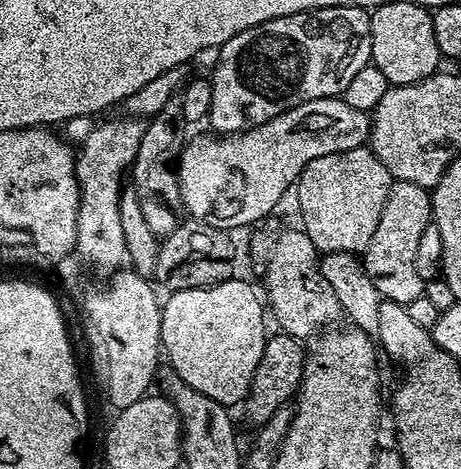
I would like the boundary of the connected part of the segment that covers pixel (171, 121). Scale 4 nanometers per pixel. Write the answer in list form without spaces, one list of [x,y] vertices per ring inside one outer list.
[[[176,94],[157,110],[146,121],[141,134],[141,146],[137,146],[137,158],[129,169],[129,180],[137,194],[137,202],[141,202],[141,211],[149,230],[160,238],[173,233],[181,221],[182,196],[179,189],[179,176],[176,172],[177,161],[185,145],[183,131],[189,125],[185,118],[185,110],[181,110],[181,95]]]

